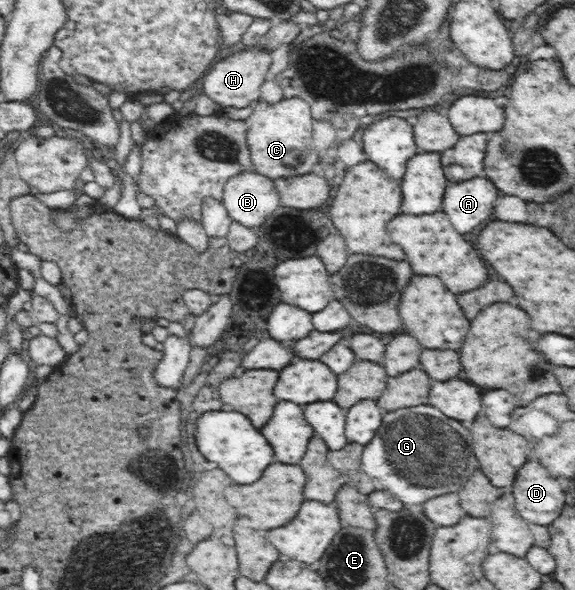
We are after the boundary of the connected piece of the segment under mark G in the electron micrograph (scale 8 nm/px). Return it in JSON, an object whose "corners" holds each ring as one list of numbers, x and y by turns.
{"corners":[[428,403,386,413,382,426,362,453,361,467,371,479,374,489,388,491,406,506,422,505,438,495,454,494,478,468,471,450,474,442,467,427,451,423,440,409]]}

